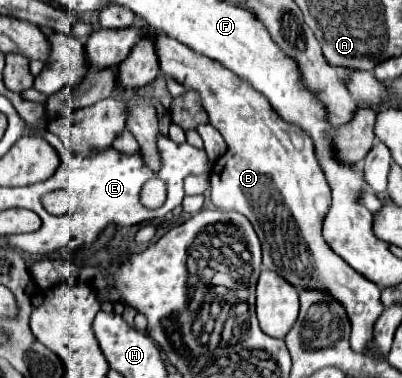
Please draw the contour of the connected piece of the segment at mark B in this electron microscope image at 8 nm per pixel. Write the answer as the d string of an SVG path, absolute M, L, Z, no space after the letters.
M137 20L137 26L143 28L141 38L155 40L161 74L199 92L211 124L227 142L227 152L213 164L209 176L213 206L247 216L259 236L263 266L267 270L277 272L297 290L315 288L327 292L333 300L339 300L351 320L351 348L367 354L373 324L383 312L379 300L381 290L347 266L341 256L335 256L323 240L323 216L327 216L327 208L331 208L331 188L319 168L311 136L307 136L297 124L279 120L271 102L261 92L255 92L247 80L239 80L239 76L219 62L171 40L167 34L151 30L149 24L141 20Z

